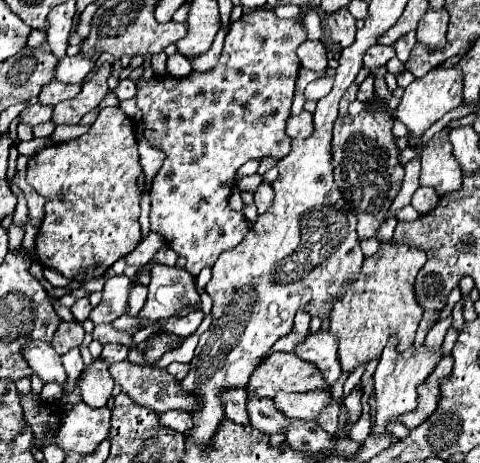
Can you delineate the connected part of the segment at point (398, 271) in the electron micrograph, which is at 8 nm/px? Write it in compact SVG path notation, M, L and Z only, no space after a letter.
M381 243L379 251L365 259L357 281L347 285L343 297L339 301L335 301L335 307L329 315L329 321L331 321L331 333L339 341L339 363L345 373L351 373L353 369L369 363L371 359L379 359L379 355L391 335L397 335L397 339L399 339L399 353L403 353L413 343L415 333L417 333L417 325L423 317L423 311L415 301L413 283L415 283L415 277L417 277L421 265L425 263L425 259L427 259L425 251L421 251L417 247Z

